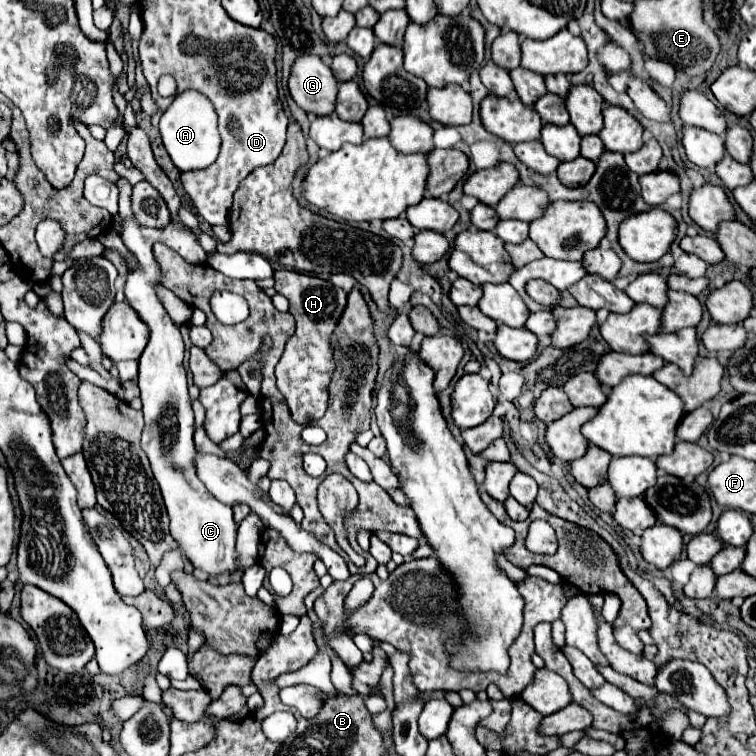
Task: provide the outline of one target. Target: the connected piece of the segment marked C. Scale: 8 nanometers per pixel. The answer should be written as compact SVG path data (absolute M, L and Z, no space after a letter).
M124 177L116 185L120 187L120 217L124 217L122 241L134 253L139 264L137 269L129 271L127 275L124 286L125 301L138 311L138 315L150 327L150 341L140 357L140 375L138 375L140 399L144 403L142 413L146 421L146 427L142 431L142 449L148 455L154 479L160 485L170 517L170 533L176 539L182 555L188 557L194 567L206 571L208 575L218 575L224 571L232 573L238 567L234 549L236 523L232 519L232 507L220 503L196 475L194 467L196 447L192 439L194 415L188 397L186 369L182 365L184 341L178 327L172 323L172 319L168 317L156 295L154 285L160 283L160 269L152 257L152 245L157 241L162 242L192 264L205 262L206 253L198 242L197 232L188 229L180 221L170 221L168 227L164 229L148 229L138 225L136 219L132 219L130 209L132 185Z

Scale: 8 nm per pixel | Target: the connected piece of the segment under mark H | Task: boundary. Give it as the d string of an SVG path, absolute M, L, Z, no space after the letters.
M278 269L274 273L274 281L276 291L290 301L290 313L296 319L296 333L288 339L284 353L276 365L278 389L288 403L292 419L296 423L308 425L312 421L318 421L326 413L328 385L332 381L332 371L336 369L330 337L346 307L346 293L334 287L330 281L292 269Z

